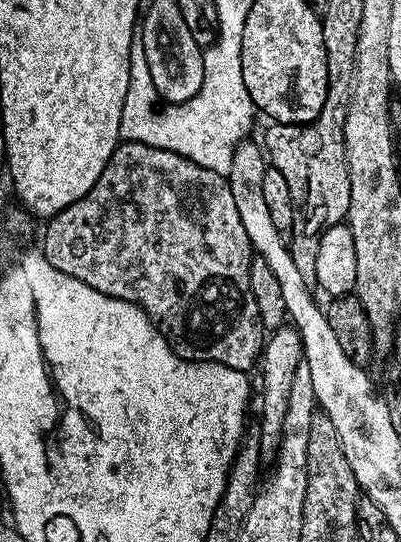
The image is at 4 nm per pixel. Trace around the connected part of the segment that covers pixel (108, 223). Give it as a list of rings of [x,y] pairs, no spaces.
[[[127,140],[118,143],[117,149],[111,154],[111,158],[107,162],[107,166],[103,166],[103,174],[99,174],[99,182],[95,182],[95,186],[91,186],[91,190],[87,190],[87,194],[83,194],[83,198],[79,198],[79,202],[75,202],[71,206],[67,206],[67,210],[63,210],[59,214],[48,217],[45,228],[45,260],[44,262],[50,269],[56,272],[66,272],[71,278],[79,278],[79,282],[87,282],[87,286],[91,286],[95,290],[99,290],[103,294],[107,294],[111,298],[119,298],[120,300],[129,300],[132,304],[137,304],[144,312],[153,319],[153,325],[158,328],[165,336],[165,341],[173,347],[173,352],[179,354],[185,360],[210,360],[216,364],[223,366],[231,366],[235,370],[243,373],[248,373],[249,368],[256,369],[261,359],[261,349],[265,347],[267,333],[261,327],[261,319],[259,318],[259,306],[255,306],[255,294],[251,290],[251,278],[249,277],[249,267],[251,262],[255,259],[253,250],[253,243],[247,238],[247,230],[243,230],[243,222],[239,219],[239,209],[235,207],[235,198],[231,194],[231,186],[226,177],[215,174],[215,170],[207,170],[203,166],[199,166],[194,160],[188,160],[186,156],[175,154],[171,150],[163,150],[155,146],[147,146],[140,144],[134,140]]]

